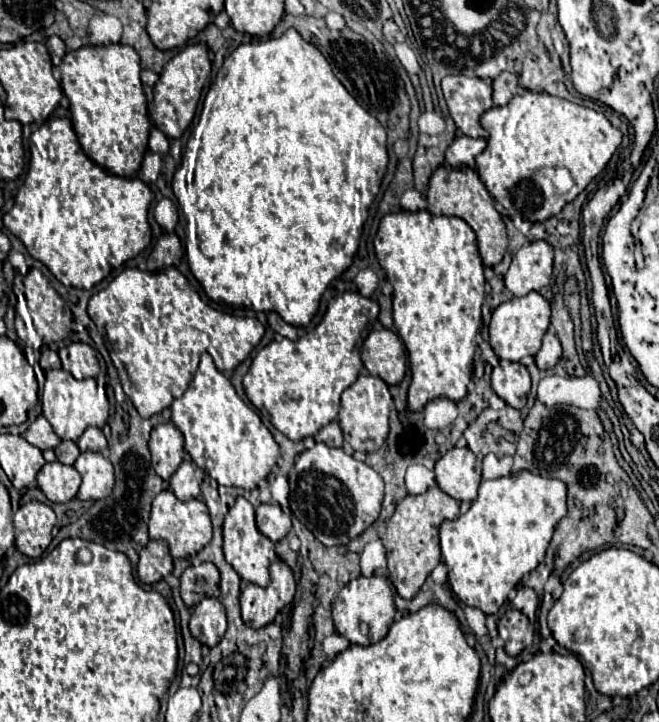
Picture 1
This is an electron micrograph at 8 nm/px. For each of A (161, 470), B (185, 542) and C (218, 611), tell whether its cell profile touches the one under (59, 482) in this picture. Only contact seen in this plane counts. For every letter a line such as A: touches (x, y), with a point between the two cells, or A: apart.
A: apart
B: apart
C: apart

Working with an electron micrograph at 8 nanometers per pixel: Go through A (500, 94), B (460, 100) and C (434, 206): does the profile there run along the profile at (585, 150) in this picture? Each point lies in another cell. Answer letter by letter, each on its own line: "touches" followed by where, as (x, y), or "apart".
A: touches (510, 98)
B: touches (481, 125)
C: touches (486, 188)

